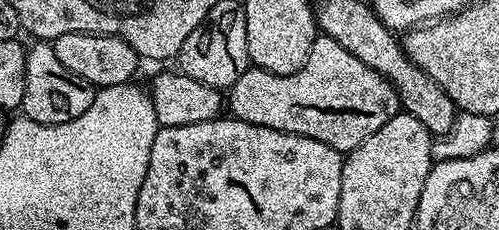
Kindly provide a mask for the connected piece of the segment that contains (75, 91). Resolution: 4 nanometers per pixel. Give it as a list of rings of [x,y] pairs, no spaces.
[[[36,41],[27,48],[26,57],[26,93],[22,115],[25,119],[33,119],[46,125],[62,125],[66,121],[74,121],[74,117],[82,117],[86,109],[90,109],[90,101],[94,101],[97,88],[90,81],[82,81],[78,73],[70,73],[58,56],[54,54],[51,42]]]

